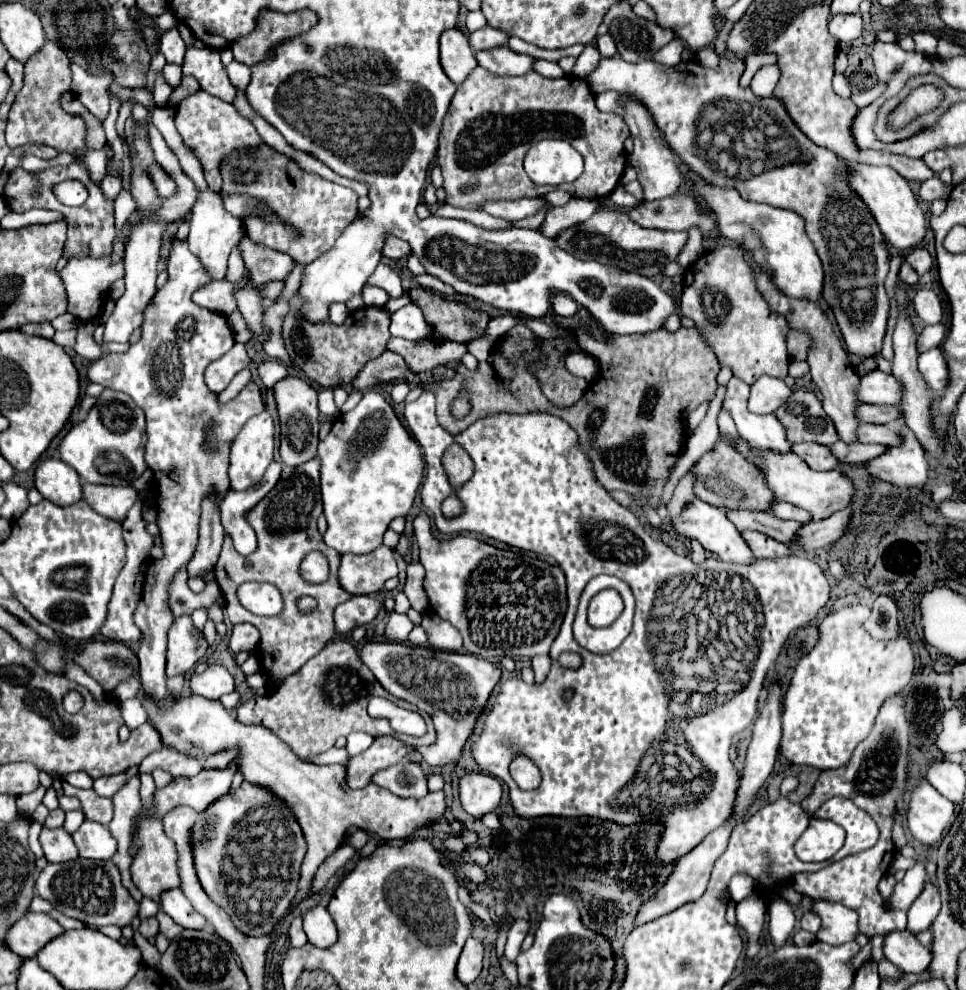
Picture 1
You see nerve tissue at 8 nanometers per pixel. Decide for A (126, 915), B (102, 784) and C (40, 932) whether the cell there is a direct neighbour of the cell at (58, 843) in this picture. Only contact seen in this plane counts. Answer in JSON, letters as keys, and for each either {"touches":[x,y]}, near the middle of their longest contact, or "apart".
{"A":{"touches":[63,862]},"B":"apart","C":"apart"}

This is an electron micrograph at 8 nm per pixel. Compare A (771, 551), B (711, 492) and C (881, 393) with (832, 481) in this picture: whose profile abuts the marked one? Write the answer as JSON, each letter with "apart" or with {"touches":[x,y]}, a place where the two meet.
{"A":"apart","B":{"touches":[757,466]},"C":"apart"}

